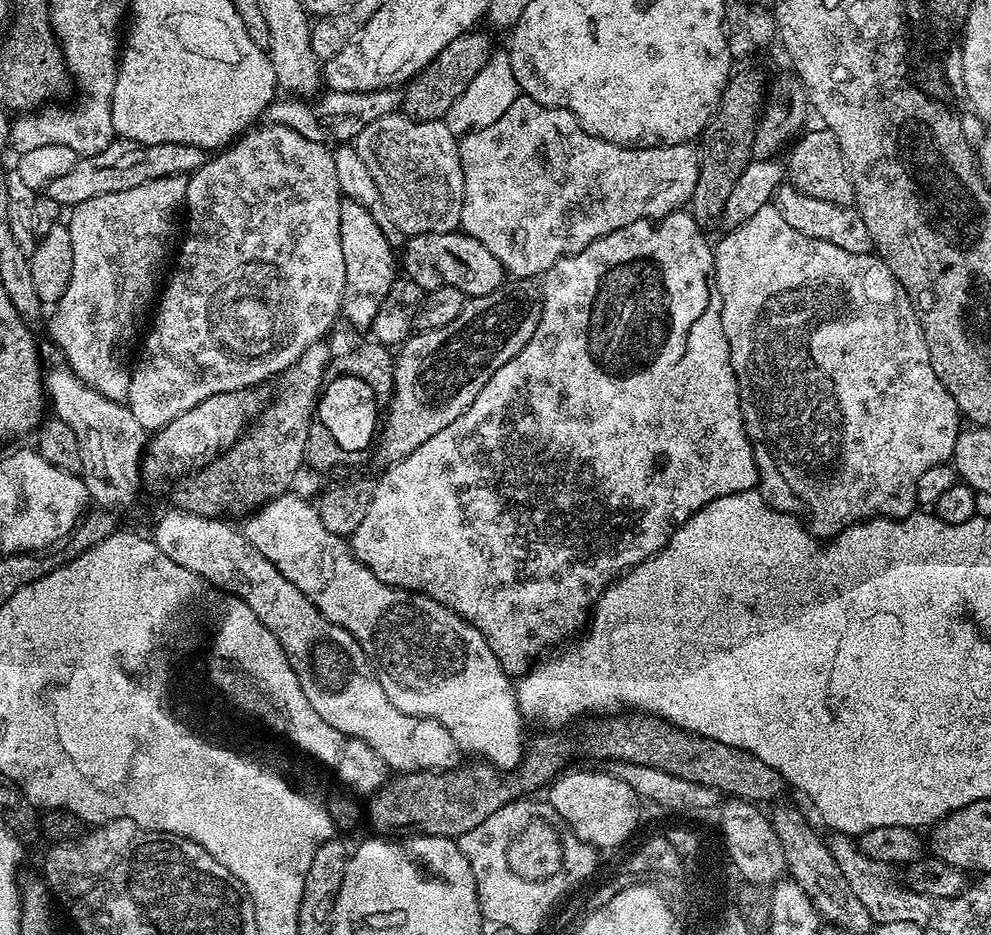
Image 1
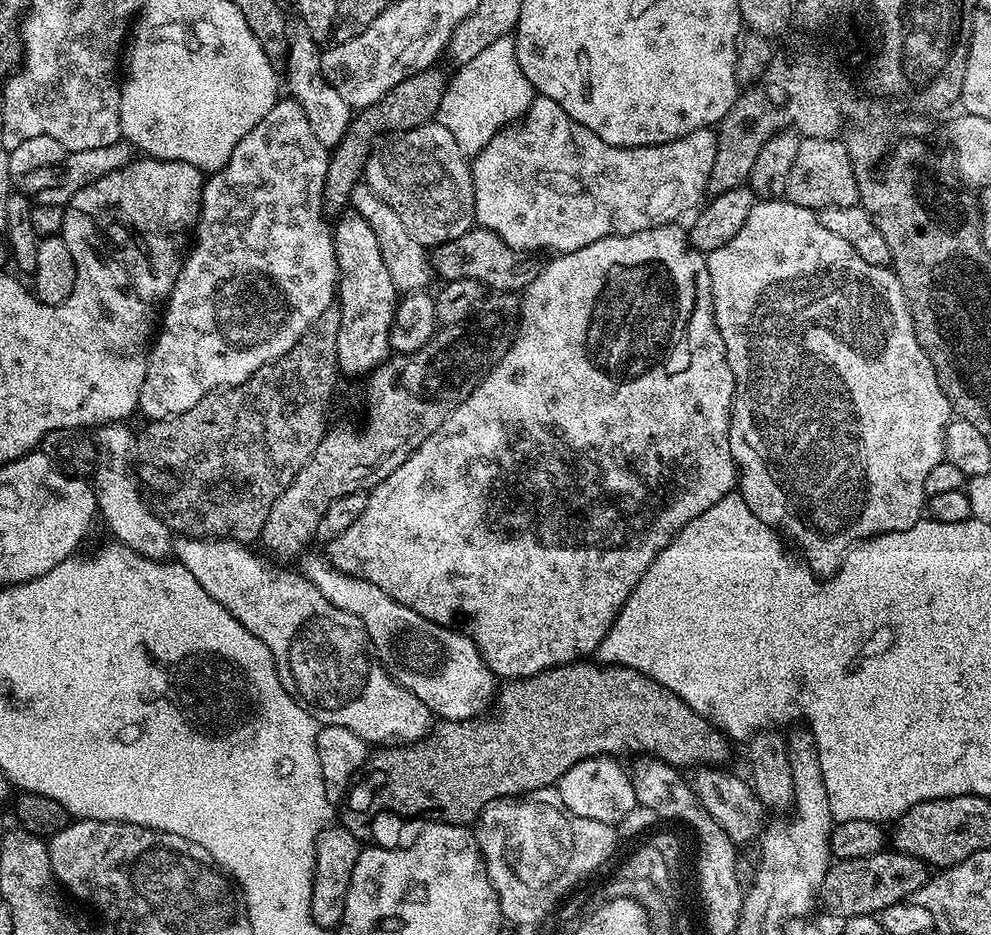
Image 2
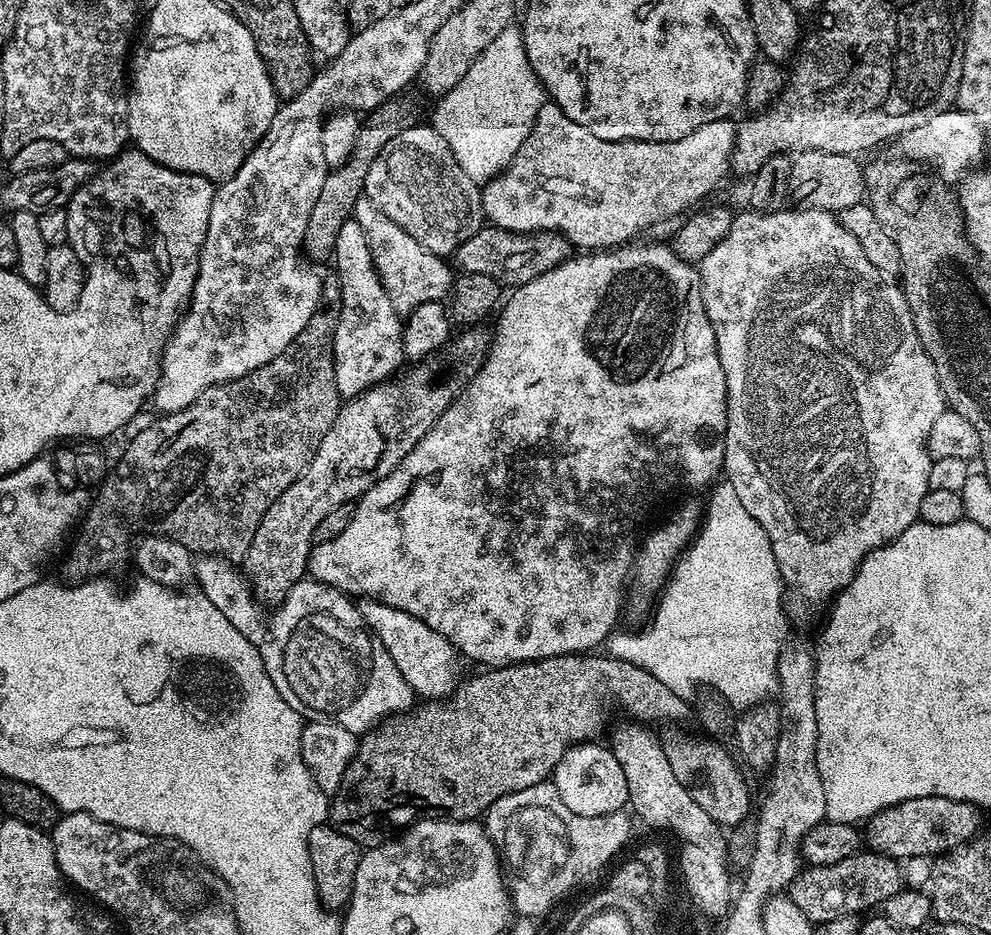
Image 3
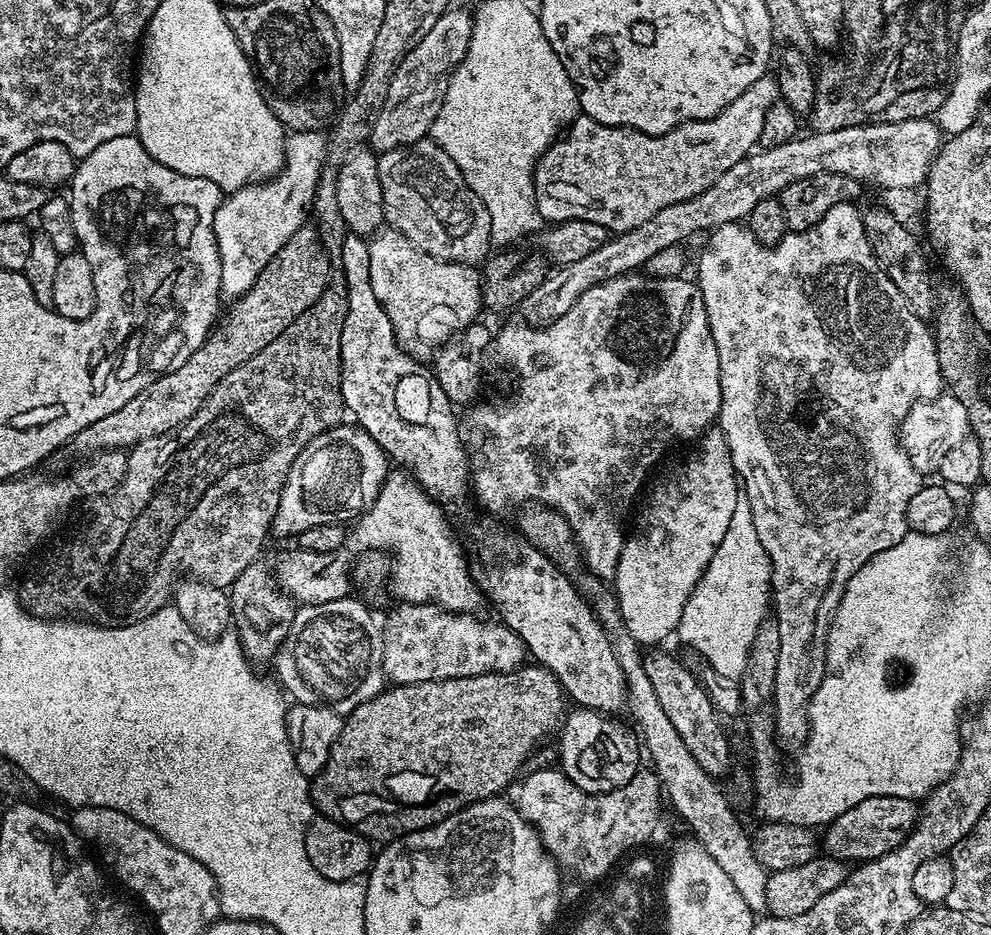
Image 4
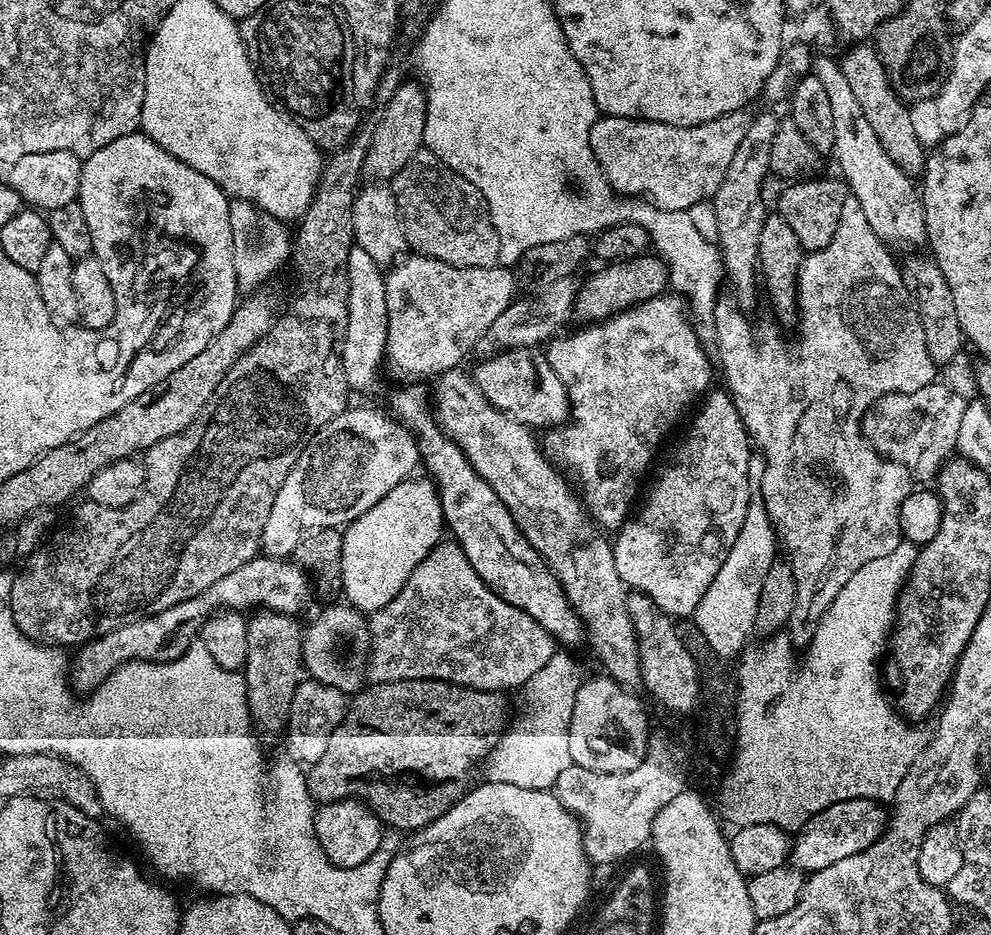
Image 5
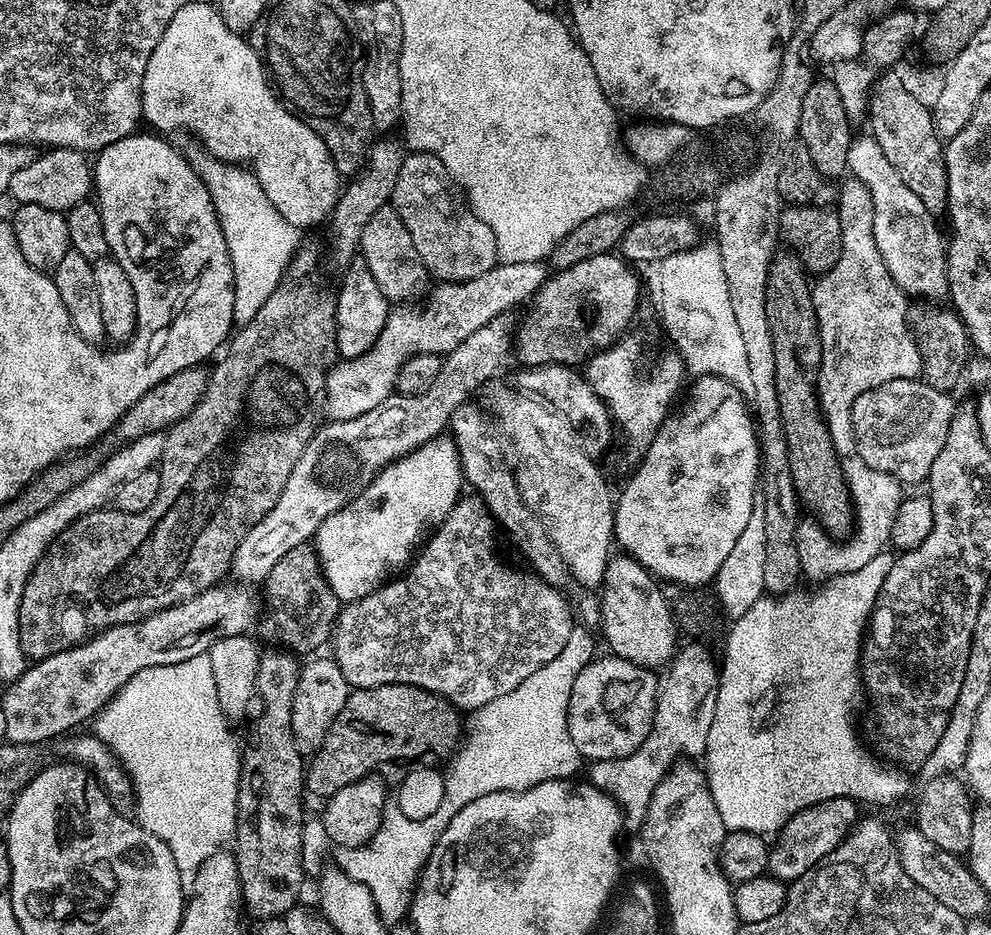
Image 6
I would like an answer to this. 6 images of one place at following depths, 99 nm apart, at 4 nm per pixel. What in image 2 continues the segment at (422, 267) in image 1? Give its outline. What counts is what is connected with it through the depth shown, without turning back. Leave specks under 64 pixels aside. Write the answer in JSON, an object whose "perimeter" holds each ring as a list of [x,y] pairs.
{"perimeter":[[[479,226],[472,227],[466,234],[450,242],[435,245],[430,252],[432,271],[441,281],[473,280],[483,284],[485,289],[493,293],[519,293],[527,288],[528,283],[540,273],[541,269],[541,265],[535,264],[532,260],[535,259],[531,255],[514,251],[496,234]]]}

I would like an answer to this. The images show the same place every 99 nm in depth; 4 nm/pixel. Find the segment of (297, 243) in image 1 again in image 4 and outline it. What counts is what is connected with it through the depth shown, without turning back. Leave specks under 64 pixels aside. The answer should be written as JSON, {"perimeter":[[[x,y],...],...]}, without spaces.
{"perimeter":[[[319,131],[292,132],[284,141],[284,167],[271,180],[259,184],[248,184],[237,192],[229,192],[221,199],[214,214],[214,234],[218,242],[218,254],[222,262],[222,282],[220,291],[225,297],[235,298],[246,294],[250,286],[266,270],[270,258],[290,242],[290,238],[299,228],[305,227],[309,219],[318,178],[326,163],[326,140],[320,137]]]}

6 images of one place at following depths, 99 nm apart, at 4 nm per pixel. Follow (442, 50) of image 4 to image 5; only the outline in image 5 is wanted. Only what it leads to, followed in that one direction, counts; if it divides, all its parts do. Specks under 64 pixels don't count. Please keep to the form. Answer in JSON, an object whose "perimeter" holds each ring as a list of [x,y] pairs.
{"perimeter":[[[401,82],[394,90],[394,94],[389,100],[383,101],[384,109],[380,112],[380,117],[376,120],[376,125],[370,128],[368,138],[368,149],[364,159],[363,175],[369,176],[368,180],[372,182],[388,182],[393,176],[398,174],[406,162],[410,162],[416,157],[417,152],[421,151],[424,142],[424,122],[426,120],[426,100],[424,98],[424,89],[419,83]]]}

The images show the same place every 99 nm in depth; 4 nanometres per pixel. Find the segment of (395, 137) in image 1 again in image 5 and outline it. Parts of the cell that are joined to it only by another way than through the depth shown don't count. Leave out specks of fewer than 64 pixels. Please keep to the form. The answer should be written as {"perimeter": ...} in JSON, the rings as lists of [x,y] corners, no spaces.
{"perimeter":[[[417,152],[416,157],[392,177],[390,187],[397,199],[407,247],[413,253],[459,268],[497,267],[500,239],[479,190],[450,170],[434,153]]]}

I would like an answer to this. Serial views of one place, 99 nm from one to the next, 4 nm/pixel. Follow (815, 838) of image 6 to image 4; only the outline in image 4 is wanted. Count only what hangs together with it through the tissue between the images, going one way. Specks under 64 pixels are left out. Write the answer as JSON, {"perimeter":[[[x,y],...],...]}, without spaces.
{"perimeter":[[[875,796],[858,802],[858,806],[850,806],[846,814],[834,818],[823,829],[823,851],[837,860],[863,862],[894,850],[916,826],[918,808],[912,804],[915,803],[907,796]]]}

